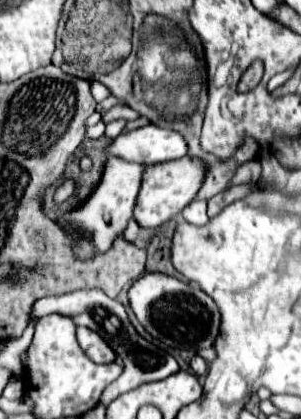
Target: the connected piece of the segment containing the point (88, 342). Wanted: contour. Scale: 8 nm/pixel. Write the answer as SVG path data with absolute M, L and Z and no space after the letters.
M77 328L77 340L81 350L97 364L107 364L115 360L113 350L107 346L107 342L93 330L89 328Z

